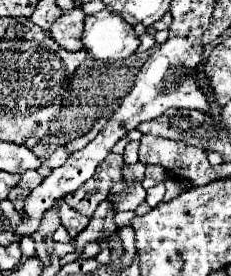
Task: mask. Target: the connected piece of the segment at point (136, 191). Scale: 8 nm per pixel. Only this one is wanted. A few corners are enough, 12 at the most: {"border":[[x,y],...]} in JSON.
{"border":[[139,182],[111,186],[107,200],[113,210],[131,210],[145,200]]}

